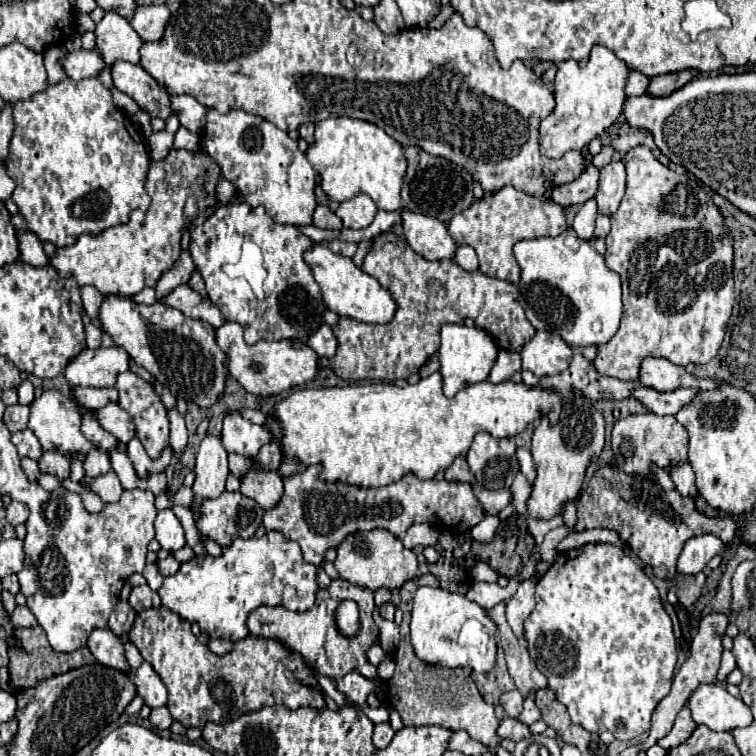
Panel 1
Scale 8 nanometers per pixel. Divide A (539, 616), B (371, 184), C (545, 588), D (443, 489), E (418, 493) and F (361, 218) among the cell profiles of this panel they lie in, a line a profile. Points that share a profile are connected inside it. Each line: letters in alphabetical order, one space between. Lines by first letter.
A C
B
D E
F

